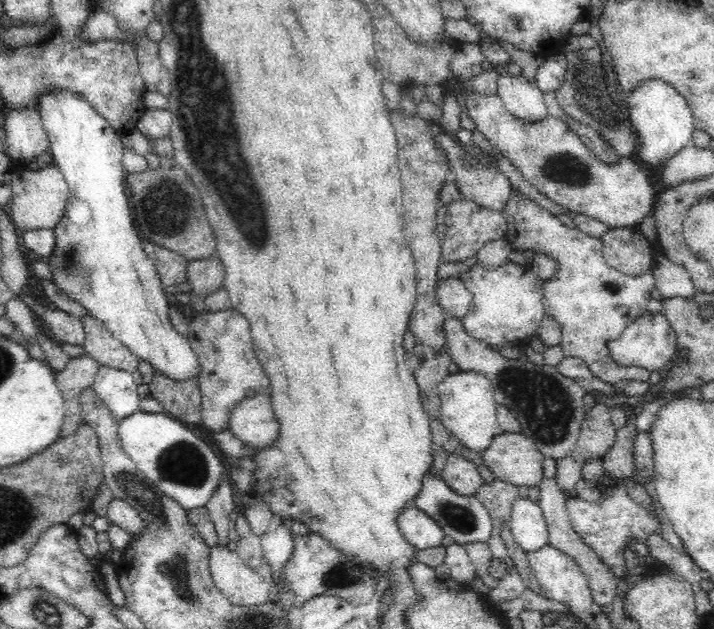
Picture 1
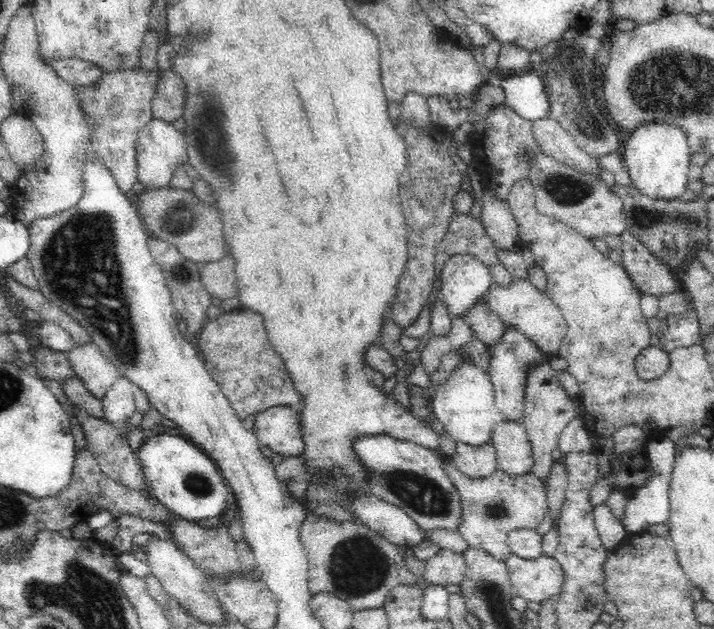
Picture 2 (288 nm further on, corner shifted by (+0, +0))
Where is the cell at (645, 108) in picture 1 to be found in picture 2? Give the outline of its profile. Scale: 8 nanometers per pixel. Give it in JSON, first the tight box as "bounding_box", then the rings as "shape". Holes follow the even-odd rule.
{"bounding_box":[624,124,690,200],"shape":[[[644,124],[632,132],[624,152],[624,168],[630,174],[632,188],[652,200],[680,200],[688,192],[690,172],[690,148],[686,134],[668,124]]]}

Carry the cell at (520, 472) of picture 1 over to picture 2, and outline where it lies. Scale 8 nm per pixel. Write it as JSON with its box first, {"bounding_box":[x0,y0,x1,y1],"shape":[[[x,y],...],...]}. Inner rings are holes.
{"bounding_box":[492,422,534,476],"shape":[[[504,422],[498,424],[492,434],[492,444],[496,446],[498,468],[510,476],[530,474],[534,466],[534,448],[532,440],[528,438],[528,430],[518,422]]]}

